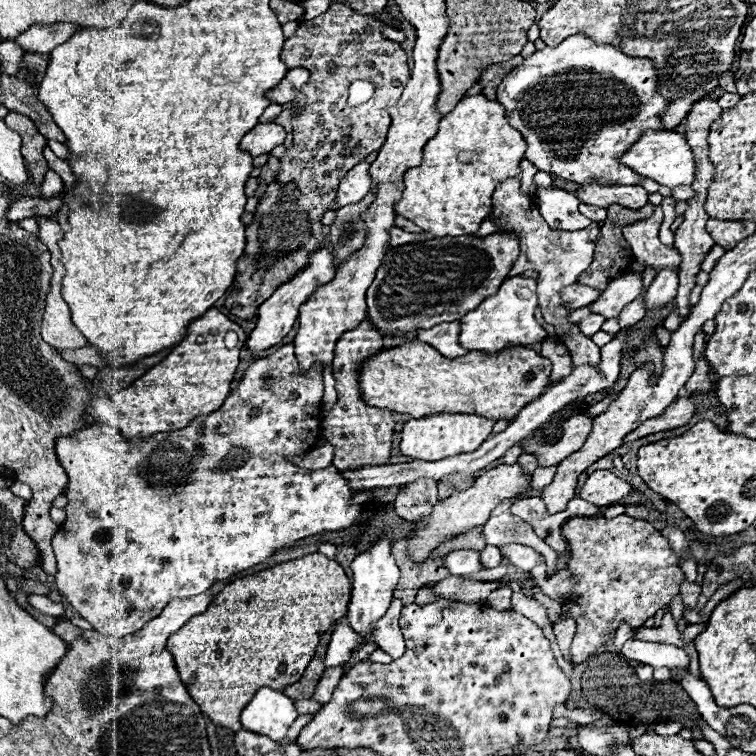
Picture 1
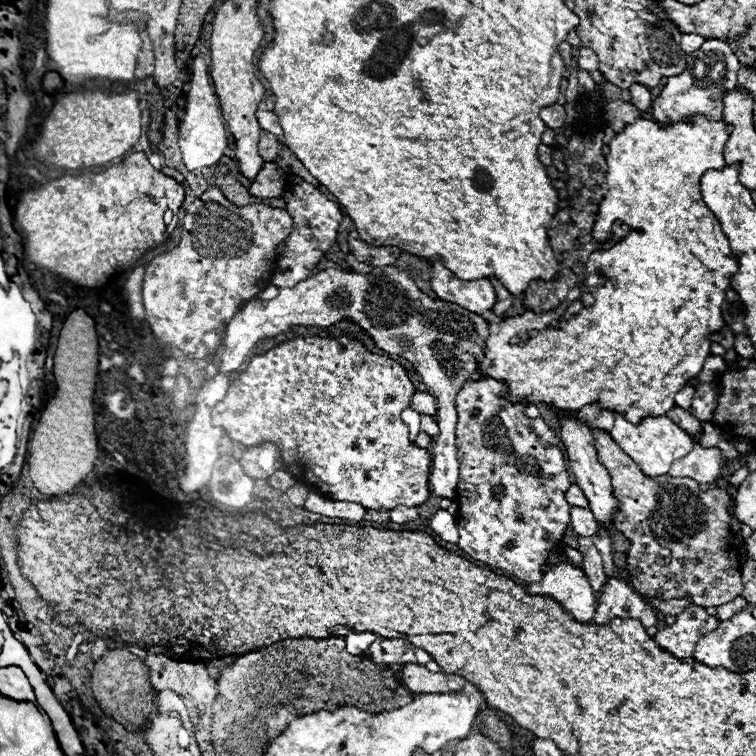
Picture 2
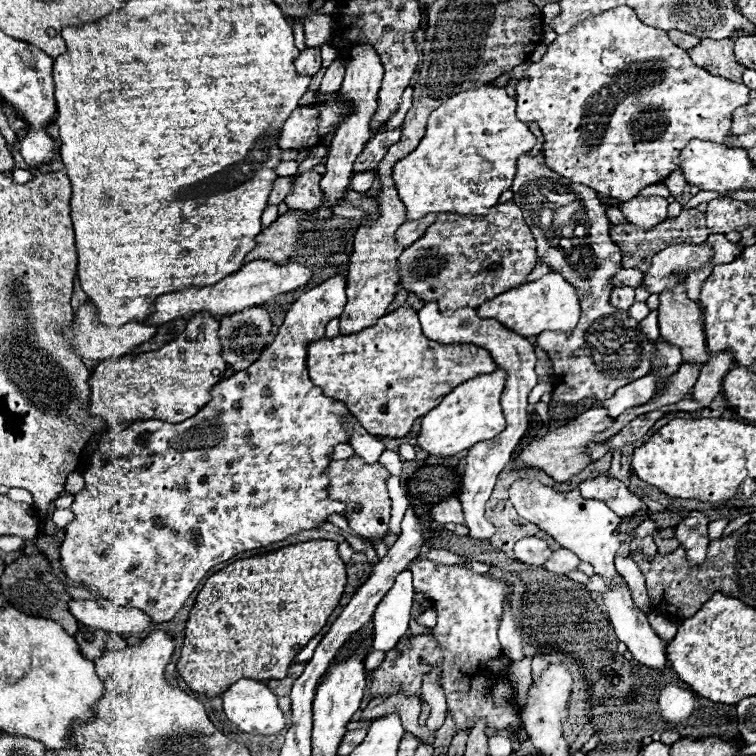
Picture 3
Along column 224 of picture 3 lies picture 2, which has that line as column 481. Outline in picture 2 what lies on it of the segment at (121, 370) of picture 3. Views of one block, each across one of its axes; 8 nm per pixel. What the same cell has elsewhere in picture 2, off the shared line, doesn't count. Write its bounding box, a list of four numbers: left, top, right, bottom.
[478,116,738,422]

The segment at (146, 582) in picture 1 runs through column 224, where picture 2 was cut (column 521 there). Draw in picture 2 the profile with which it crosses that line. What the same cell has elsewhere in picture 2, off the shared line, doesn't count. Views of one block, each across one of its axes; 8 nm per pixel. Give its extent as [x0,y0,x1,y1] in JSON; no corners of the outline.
[456,378,572,582]

